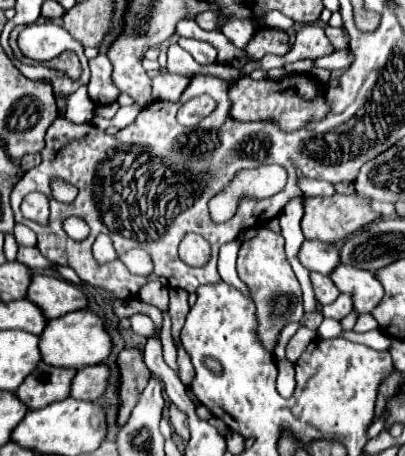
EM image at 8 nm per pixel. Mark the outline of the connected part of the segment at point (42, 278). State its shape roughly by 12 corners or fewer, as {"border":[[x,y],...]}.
{"border":[[35,275],[25,299],[47,319],[87,307],[57,275]]}

